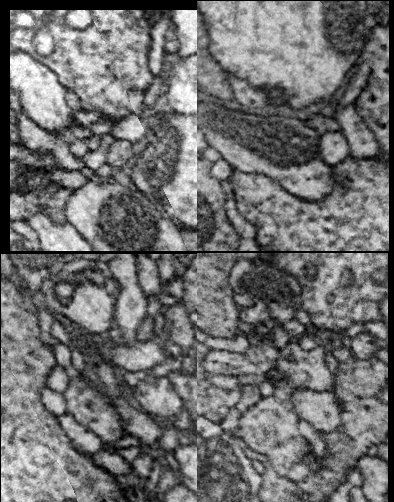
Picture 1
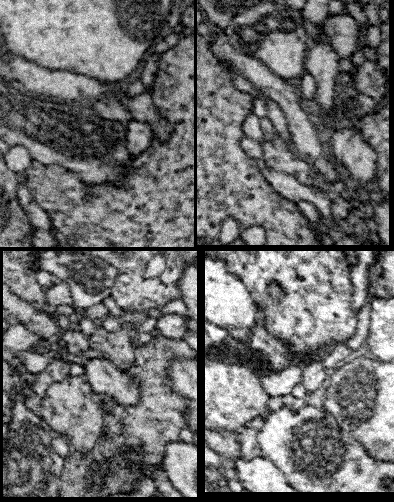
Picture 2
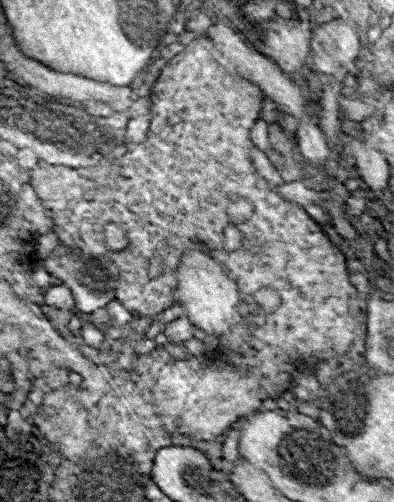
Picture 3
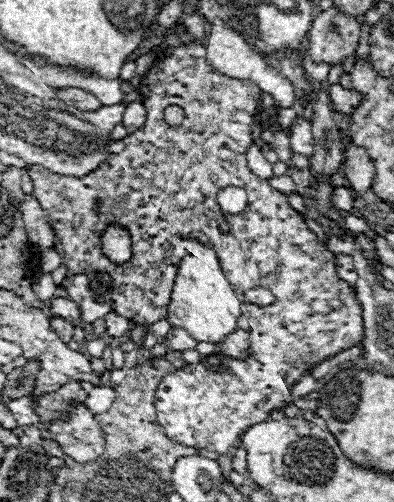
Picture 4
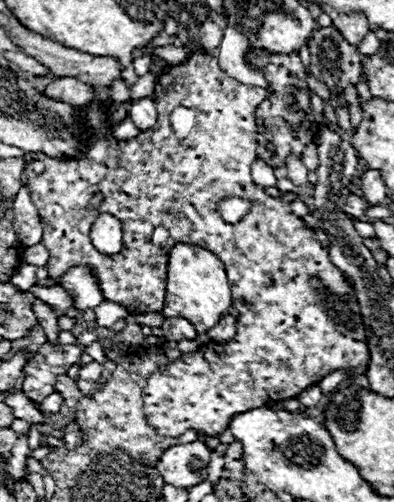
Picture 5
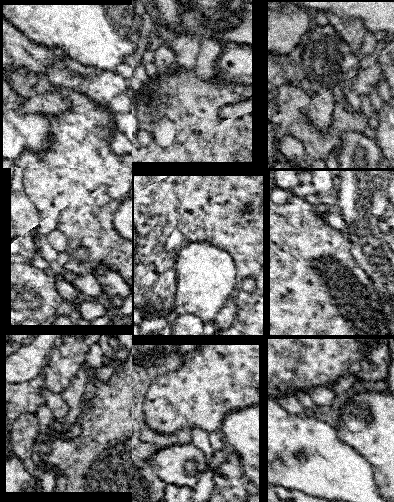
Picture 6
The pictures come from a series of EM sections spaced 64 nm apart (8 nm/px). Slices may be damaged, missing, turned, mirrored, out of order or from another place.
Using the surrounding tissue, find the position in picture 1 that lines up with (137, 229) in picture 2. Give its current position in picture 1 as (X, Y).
(331, 238)

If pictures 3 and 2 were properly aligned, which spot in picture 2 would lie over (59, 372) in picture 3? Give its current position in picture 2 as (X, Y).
(62, 366)

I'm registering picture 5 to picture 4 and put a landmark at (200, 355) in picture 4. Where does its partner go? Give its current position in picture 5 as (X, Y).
(197, 346)

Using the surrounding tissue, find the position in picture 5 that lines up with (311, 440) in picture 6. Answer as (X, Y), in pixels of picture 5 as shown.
(299, 439)

